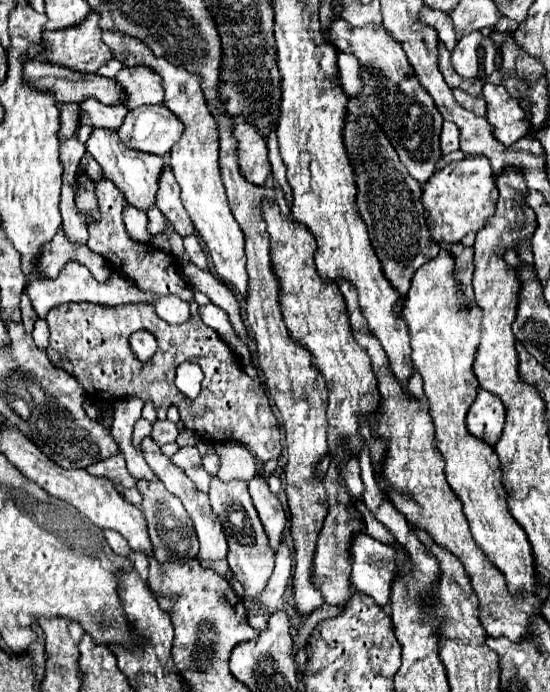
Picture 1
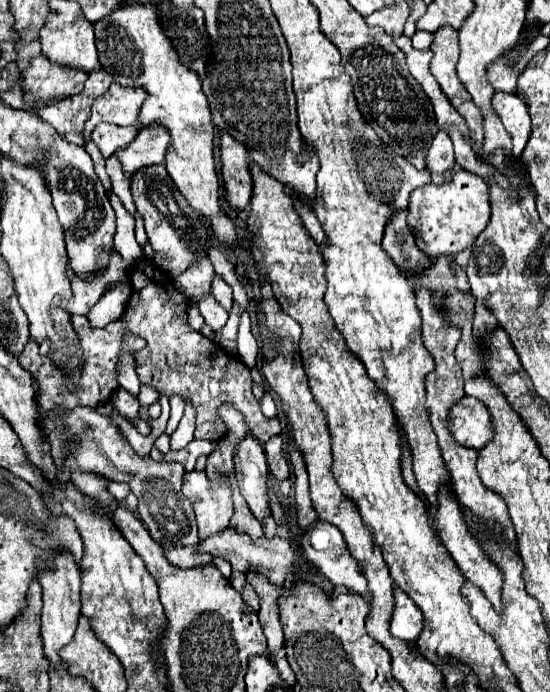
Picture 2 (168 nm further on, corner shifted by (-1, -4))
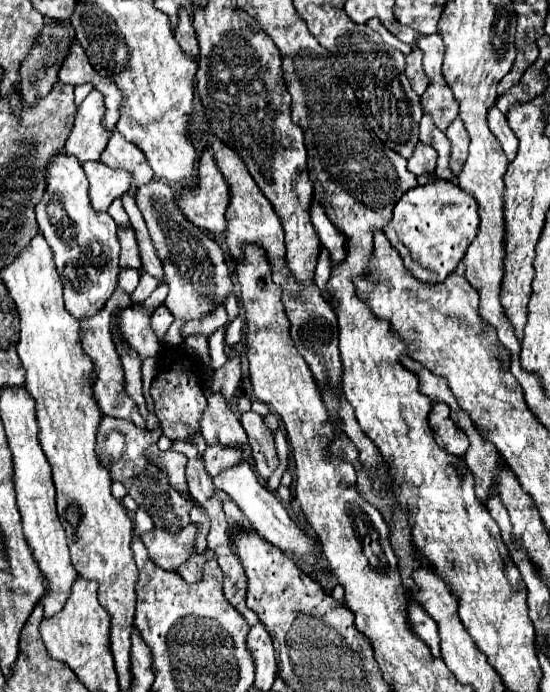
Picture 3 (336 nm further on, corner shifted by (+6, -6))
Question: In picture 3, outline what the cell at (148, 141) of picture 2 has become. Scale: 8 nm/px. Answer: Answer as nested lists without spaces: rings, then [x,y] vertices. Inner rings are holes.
[[[85,162],[83,170],[87,174],[89,180],[89,196],[91,196],[91,204],[95,210],[107,210],[107,206],[119,198],[121,194],[125,194],[129,190],[129,182],[133,180],[131,174],[127,174],[127,170],[111,170],[109,166],[105,166],[103,162]]]

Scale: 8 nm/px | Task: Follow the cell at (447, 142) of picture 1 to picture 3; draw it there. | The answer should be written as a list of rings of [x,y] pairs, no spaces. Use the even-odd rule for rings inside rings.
[[[419,142],[415,146],[413,156],[409,158],[409,170],[413,170],[415,176],[421,176],[429,170],[435,170],[435,162],[437,162],[437,152],[431,144],[423,144]]]

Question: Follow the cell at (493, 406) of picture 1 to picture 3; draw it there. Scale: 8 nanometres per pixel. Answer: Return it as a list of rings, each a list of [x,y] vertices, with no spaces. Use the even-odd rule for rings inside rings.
[[[443,402],[433,404],[433,410],[429,414],[429,424],[433,428],[435,440],[441,448],[455,456],[463,456],[465,450],[469,448],[469,438],[467,434],[451,420],[449,406]]]

